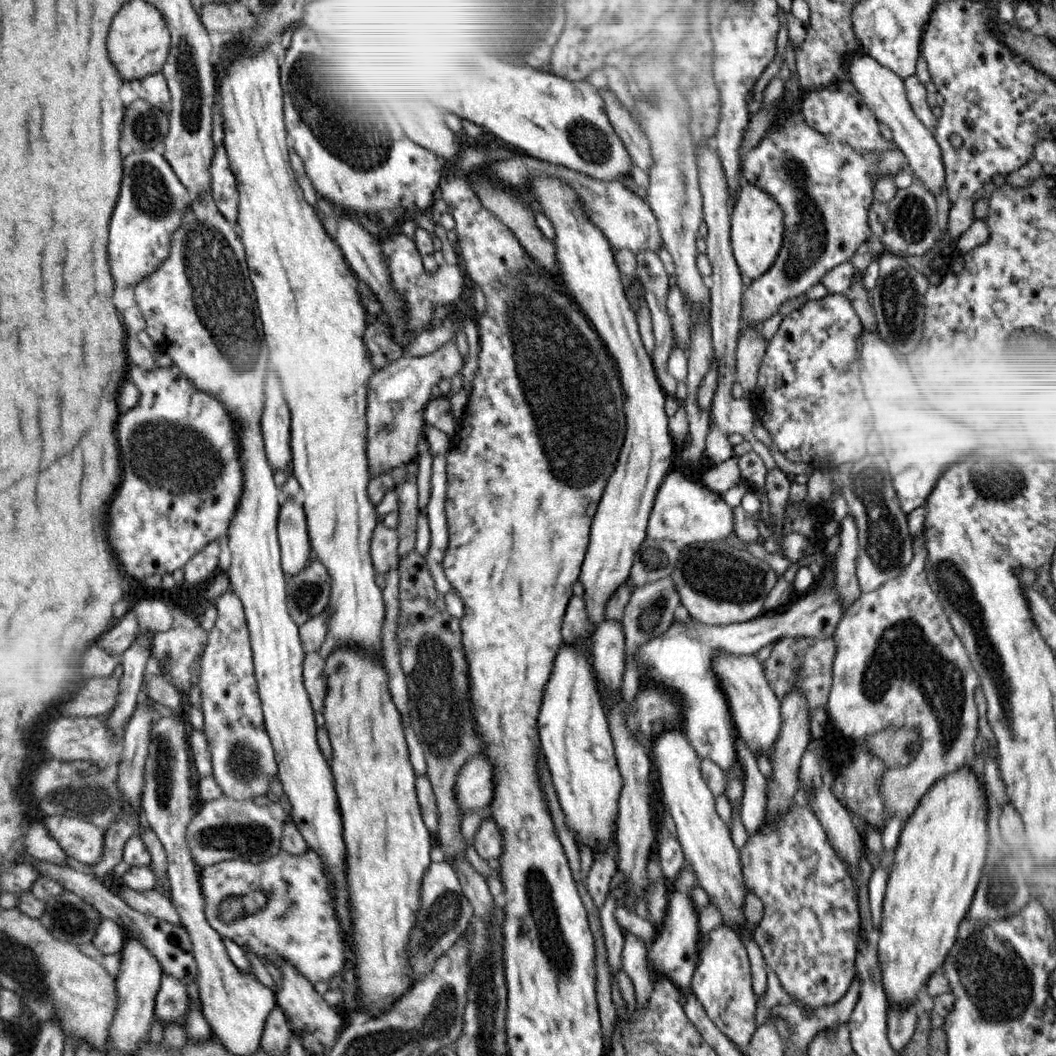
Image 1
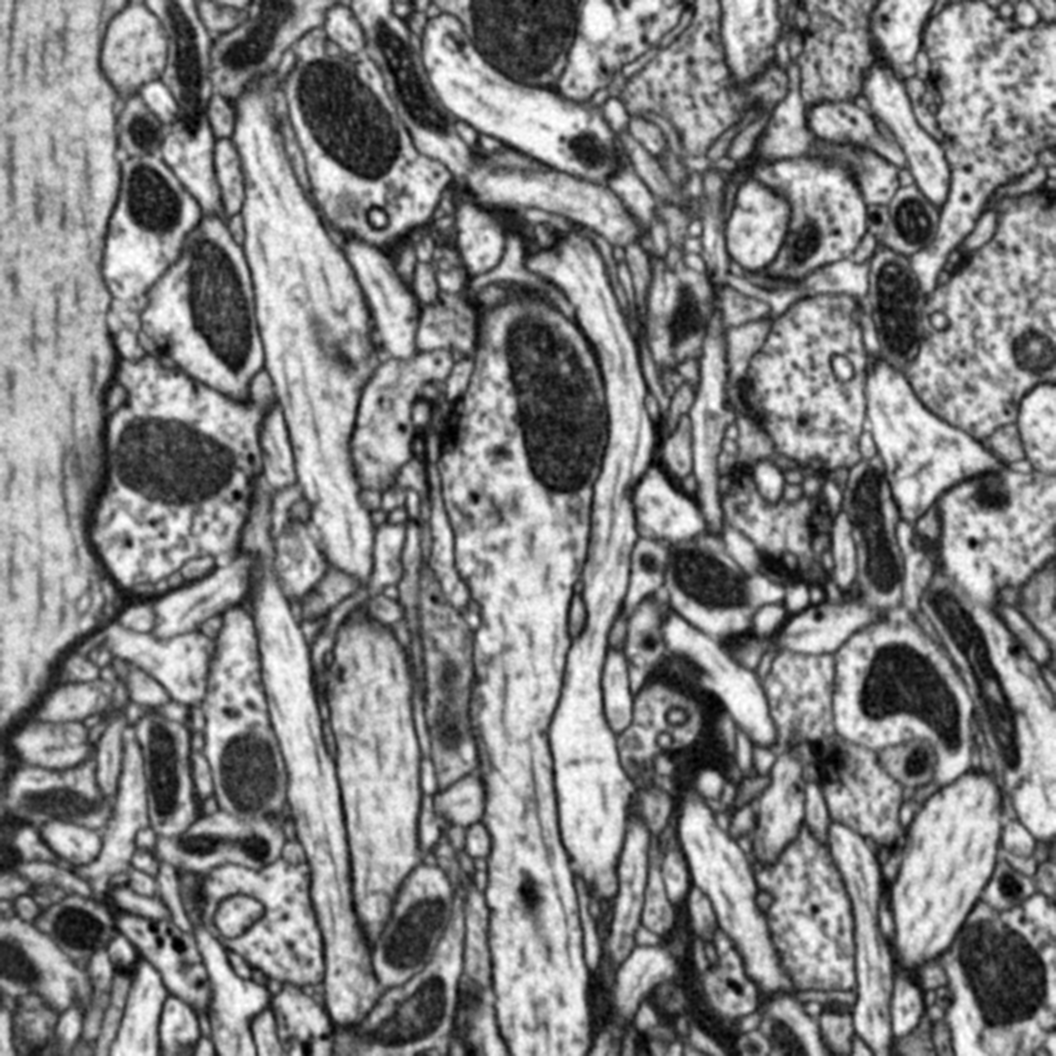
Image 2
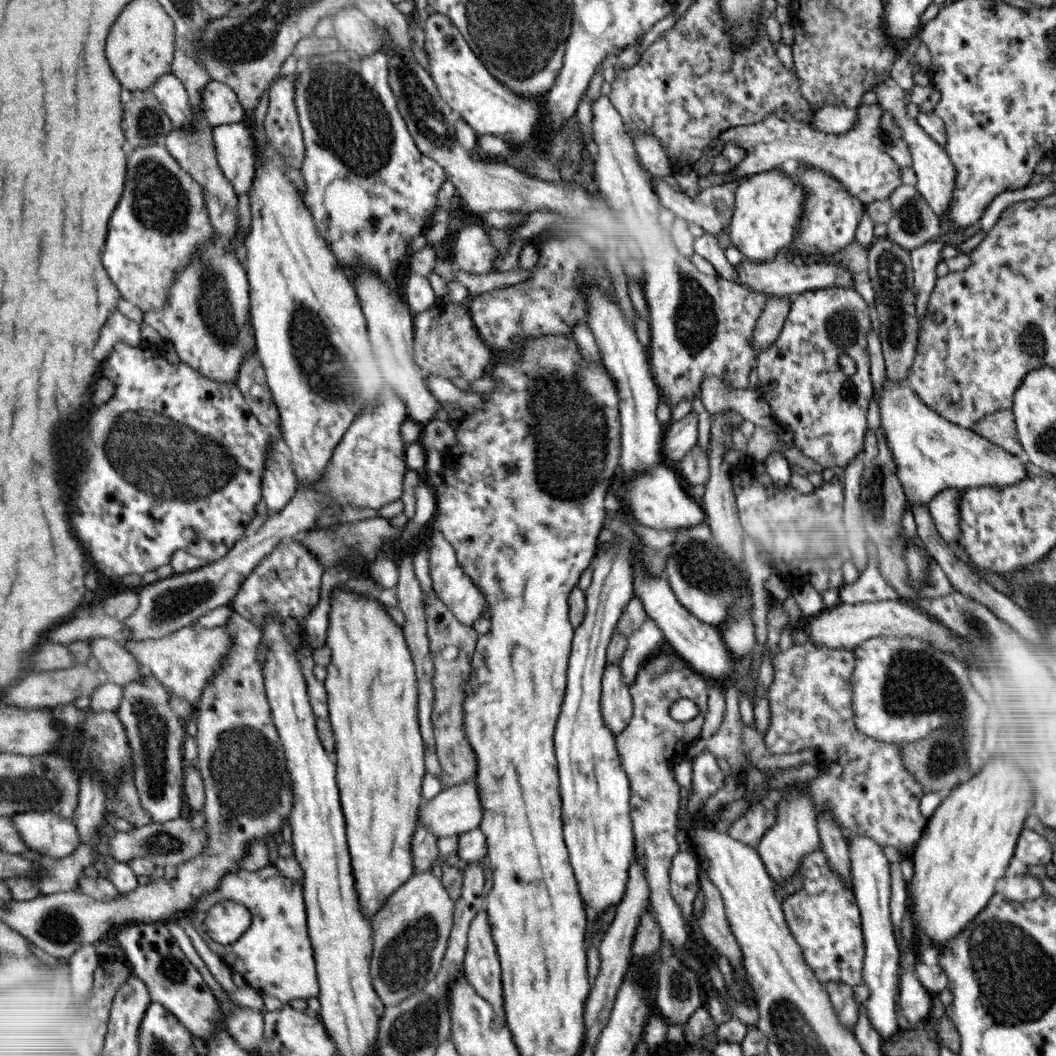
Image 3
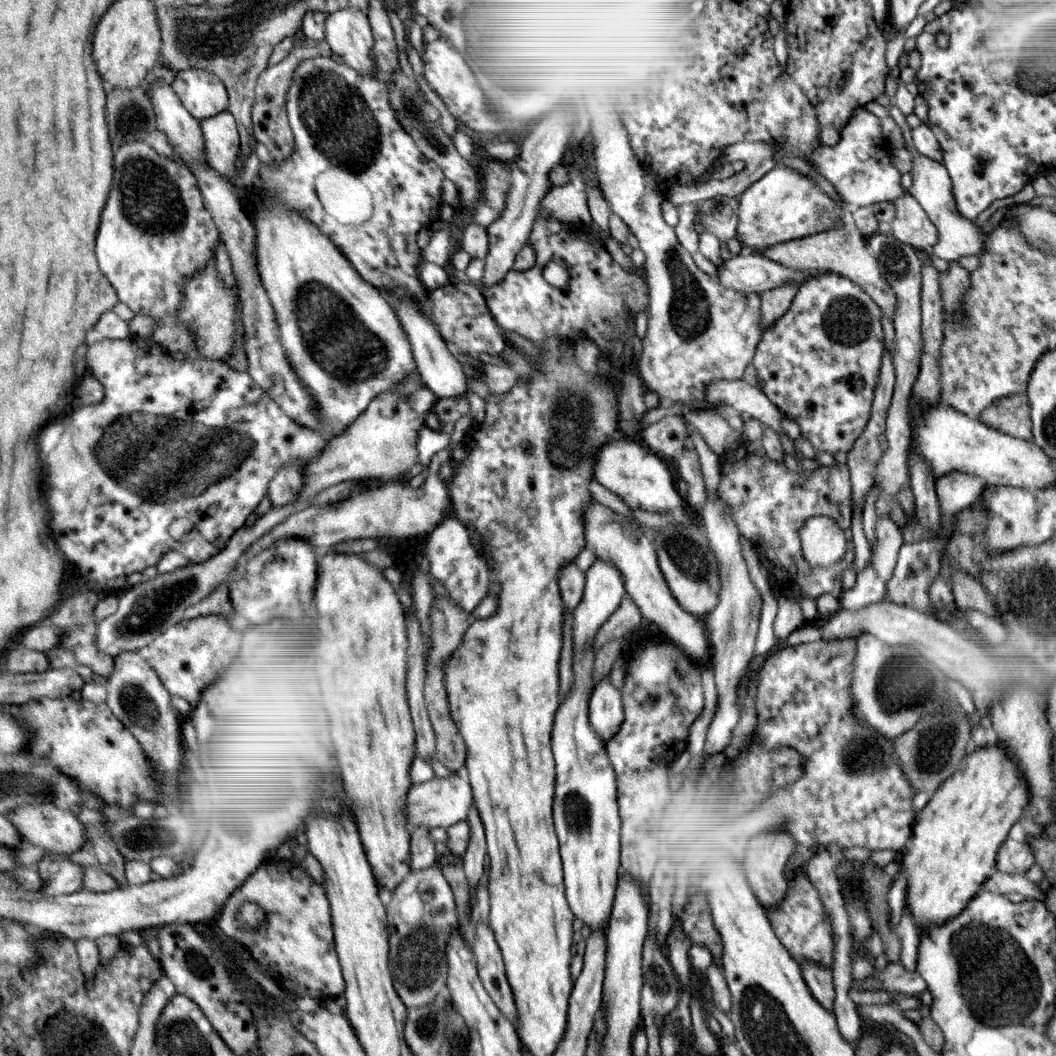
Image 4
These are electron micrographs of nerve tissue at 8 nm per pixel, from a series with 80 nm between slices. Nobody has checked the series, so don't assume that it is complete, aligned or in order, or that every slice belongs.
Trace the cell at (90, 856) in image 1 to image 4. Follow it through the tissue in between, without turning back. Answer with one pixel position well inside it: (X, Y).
(50, 827)

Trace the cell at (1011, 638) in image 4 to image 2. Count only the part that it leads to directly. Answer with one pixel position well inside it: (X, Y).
(1039, 600)

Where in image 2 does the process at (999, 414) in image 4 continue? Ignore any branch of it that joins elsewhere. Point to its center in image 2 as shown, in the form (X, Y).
(1004, 441)

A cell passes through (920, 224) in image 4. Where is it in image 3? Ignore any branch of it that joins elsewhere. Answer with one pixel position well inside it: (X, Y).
(913, 224)

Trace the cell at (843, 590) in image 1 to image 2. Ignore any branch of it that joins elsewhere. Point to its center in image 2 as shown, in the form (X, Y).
(843, 550)

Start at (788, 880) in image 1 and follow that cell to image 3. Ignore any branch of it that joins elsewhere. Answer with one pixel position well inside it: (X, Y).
(823, 917)

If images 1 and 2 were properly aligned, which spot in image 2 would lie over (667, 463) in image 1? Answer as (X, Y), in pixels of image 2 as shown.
(652, 457)

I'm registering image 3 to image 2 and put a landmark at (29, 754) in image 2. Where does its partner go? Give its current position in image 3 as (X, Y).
(17, 742)

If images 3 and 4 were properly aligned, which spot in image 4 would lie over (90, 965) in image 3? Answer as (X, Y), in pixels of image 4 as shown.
(114, 957)

